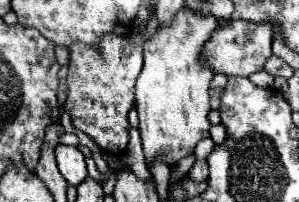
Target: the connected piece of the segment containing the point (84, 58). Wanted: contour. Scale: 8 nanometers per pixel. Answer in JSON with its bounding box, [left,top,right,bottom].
[64,35,142,155]

